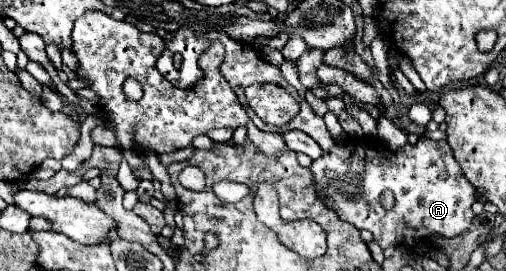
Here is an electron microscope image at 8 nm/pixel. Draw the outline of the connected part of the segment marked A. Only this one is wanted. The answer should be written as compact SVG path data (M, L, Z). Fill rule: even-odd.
M187 28L173 32L169 38L165 38L163 54L157 58L157 70L165 72L165 78L173 82L173 86L177 88L185 88L185 90L195 88L197 80L201 80L203 76L197 58L201 54L201 48L205 48L213 40L221 40L221 44L225 46L225 60L221 62L221 74L231 84L233 92L239 98L239 104L245 108L250 120L259 130L277 132L277 134L283 134L287 130L301 130L321 146L323 156L314 160L310 166L315 178L313 184L317 188L317 196L321 196L325 206L329 206L341 220L353 224L359 230L369 230L373 234L373 240L383 250L389 246L405 246L407 250L413 250L417 242L431 240L431 236L453 238L469 228L471 220L475 218L471 206L475 204L479 194L477 188L473 188L473 184L463 176L463 170L455 162L447 142L435 142L425 134L421 134L415 146L405 144L397 150L389 150L379 138L365 140L363 146L345 148L329 134L323 116L317 116L307 104L307 100L284 79L279 66L273 66L265 58L261 58L261 52L253 44L233 40L225 34L215 34L215 32L191 34L191 30ZM175 52L183 56L181 70L173 68ZM263 83L273 83L283 87L301 104L301 112L289 124L269 126L247 105L245 88L251 84ZM383 190L391 190L395 194L395 208L389 212L379 204L379 194Z

